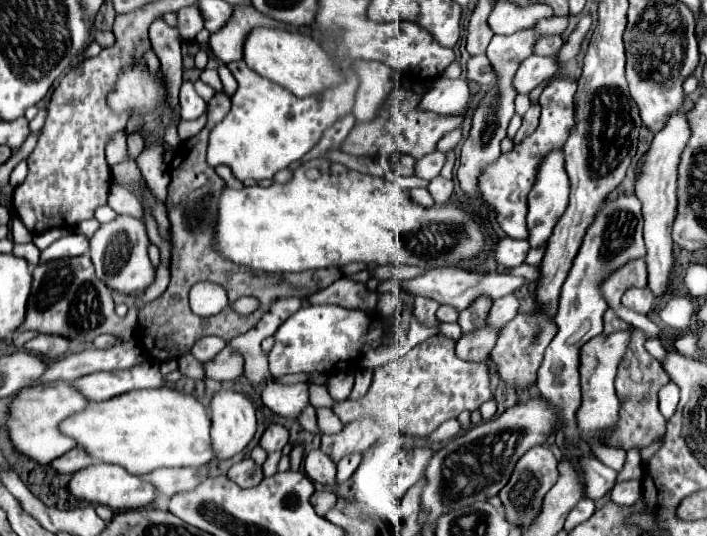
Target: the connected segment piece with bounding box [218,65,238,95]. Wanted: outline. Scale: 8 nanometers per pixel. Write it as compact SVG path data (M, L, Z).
M222 65L222 67L218 69L218 73L220 73L220 79L222 79L222 85L224 85L224 93L226 93L226 95L234 95L234 93L236 93L236 87L238 87L238 83L236 83L236 79L232 77L230 69Z

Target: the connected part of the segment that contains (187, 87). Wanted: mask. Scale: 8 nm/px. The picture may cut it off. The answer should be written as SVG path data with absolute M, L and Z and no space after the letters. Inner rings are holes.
M190 81L182 83L182 89L180 89L180 107L182 107L182 111L180 111L182 119L198 119L206 111L204 99L196 93L194 83L190 83Z

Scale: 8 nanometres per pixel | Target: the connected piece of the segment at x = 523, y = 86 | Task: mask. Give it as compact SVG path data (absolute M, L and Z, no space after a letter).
M530 55L526 61L522 61L520 69L516 71L516 75L512 79L512 87L516 89L516 93L530 93L534 87L538 87L540 83L550 79L556 73L556 69L558 69L558 65L556 65L554 57Z

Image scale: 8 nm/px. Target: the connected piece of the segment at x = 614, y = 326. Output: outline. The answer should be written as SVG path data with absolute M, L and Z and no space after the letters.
M612 309L604 313L604 333L614 333L614 331L634 331L628 323L624 323Z

